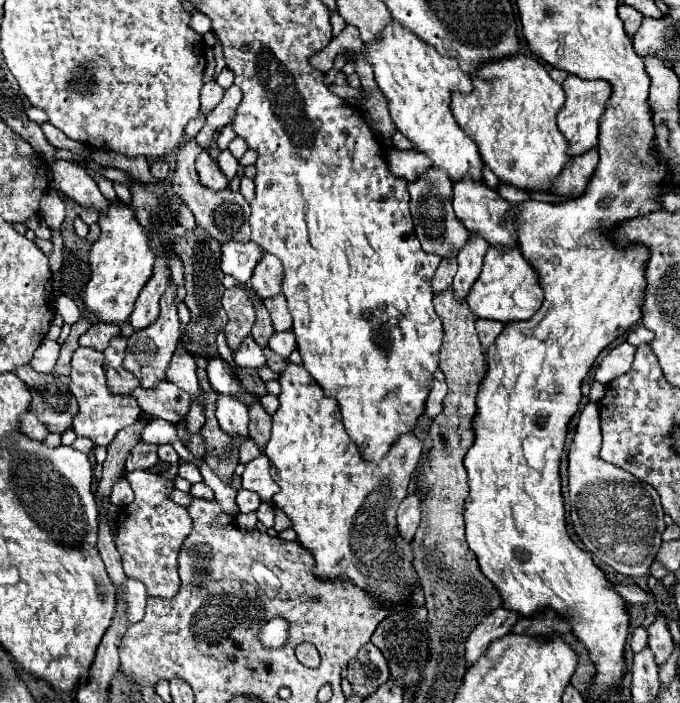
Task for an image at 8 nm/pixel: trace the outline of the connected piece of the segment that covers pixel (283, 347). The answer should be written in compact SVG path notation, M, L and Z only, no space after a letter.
M292 330L274 334L274 336L270 338L270 344L268 344L268 346L270 346L276 354L280 354L282 358L288 358L288 356L292 354L292 350L298 348L298 344L296 344L296 336L294 336Z

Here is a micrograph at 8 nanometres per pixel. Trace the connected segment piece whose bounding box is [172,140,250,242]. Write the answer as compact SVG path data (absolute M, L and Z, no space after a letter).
M188 140L188 142L180 144L180 150L176 150L176 168L174 168L174 176L172 176L174 192L194 212L196 224L200 228L204 228L212 238L216 238L218 242L226 242L226 240L248 242L250 240L250 224L248 224L250 204L244 200L244 196L240 192L232 192L230 188L222 190L222 192L212 192L200 184L200 178L198 178L196 166L194 166L196 156L200 152L202 152L202 146L196 140Z

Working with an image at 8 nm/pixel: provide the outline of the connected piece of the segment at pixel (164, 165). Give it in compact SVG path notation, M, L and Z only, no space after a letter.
M164 158L156 160L156 162L150 166L150 172L152 172L152 176L154 176L154 178L160 178L160 180L164 180L164 178L168 176L168 172L170 172L168 160L164 160Z

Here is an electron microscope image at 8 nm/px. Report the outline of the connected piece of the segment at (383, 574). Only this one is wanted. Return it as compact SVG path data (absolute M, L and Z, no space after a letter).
M288 362L280 376L280 386L280 408L272 414L272 438L264 448L264 454L270 458L274 470L272 480L280 486L272 502L290 518L292 530L298 534L296 542L314 556L316 568L312 574L316 580L346 578L350 584L364 588L364 592L380 604L386 604L384 608L404 606L414 596L420 582L412 566L412 544L404 542L398 532L396 510L408 494L410 476L422 454L418 438L412 434L402 434L380 462L364 462L356 444L344 430L338 402L324 394L304 366Z

